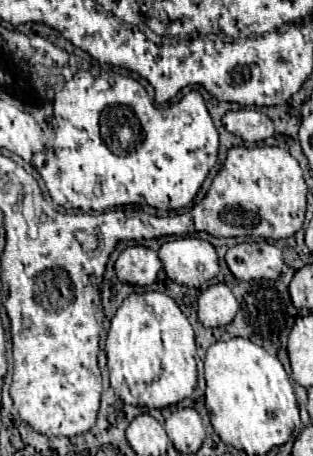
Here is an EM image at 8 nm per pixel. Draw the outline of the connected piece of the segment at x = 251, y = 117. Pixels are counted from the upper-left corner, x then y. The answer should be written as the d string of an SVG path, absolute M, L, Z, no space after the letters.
M256 109L228 111L224 115L222 123L230 133L242 137L248 143L266 141L274 135L274 125L272 125L270 117L262 111L256 111Z

